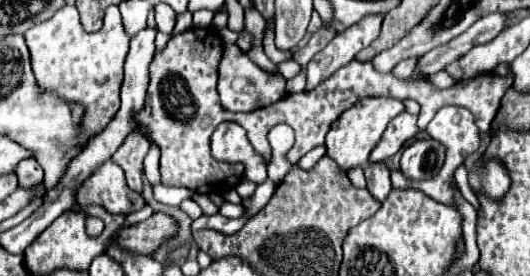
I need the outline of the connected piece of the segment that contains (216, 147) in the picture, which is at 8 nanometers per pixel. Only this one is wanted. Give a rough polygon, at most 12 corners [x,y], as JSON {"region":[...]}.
{"region":[[234,122],[210,138],[214,158],[246,166],[244,178],[262,184],[266,162]]}

